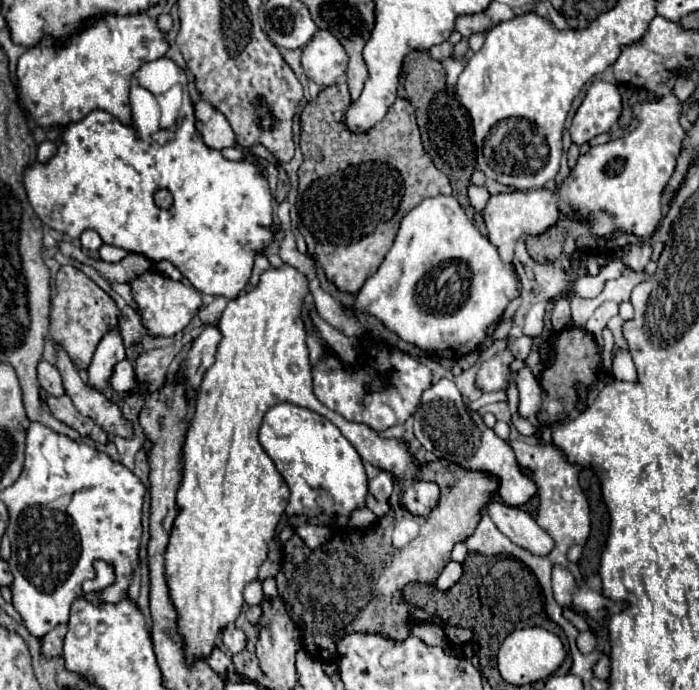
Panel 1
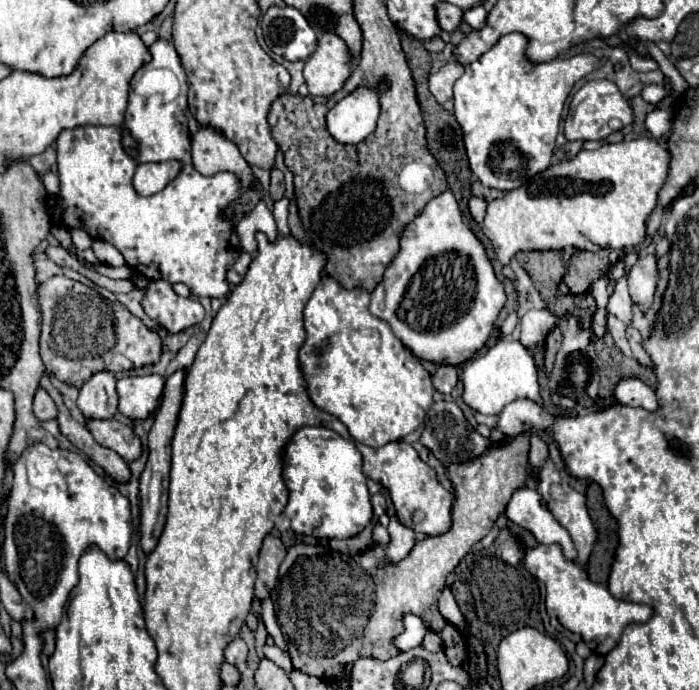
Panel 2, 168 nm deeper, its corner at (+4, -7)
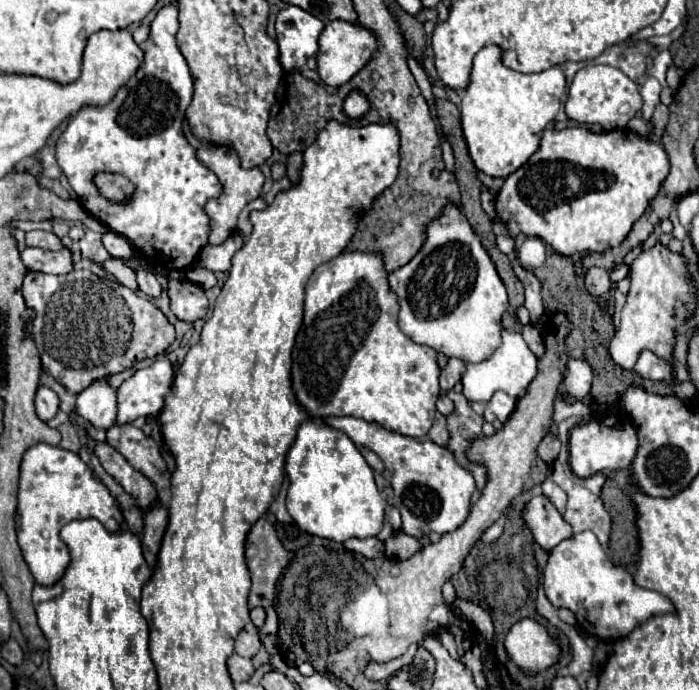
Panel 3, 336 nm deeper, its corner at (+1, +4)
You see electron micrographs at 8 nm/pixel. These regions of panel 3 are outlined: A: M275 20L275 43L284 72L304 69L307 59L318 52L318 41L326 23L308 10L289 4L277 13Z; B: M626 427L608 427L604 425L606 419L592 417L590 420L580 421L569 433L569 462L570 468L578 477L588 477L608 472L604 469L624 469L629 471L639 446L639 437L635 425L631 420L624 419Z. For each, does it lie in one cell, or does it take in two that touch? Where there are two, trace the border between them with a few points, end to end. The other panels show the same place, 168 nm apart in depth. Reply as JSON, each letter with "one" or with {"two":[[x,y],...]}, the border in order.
{"A":"one","B":"one"}

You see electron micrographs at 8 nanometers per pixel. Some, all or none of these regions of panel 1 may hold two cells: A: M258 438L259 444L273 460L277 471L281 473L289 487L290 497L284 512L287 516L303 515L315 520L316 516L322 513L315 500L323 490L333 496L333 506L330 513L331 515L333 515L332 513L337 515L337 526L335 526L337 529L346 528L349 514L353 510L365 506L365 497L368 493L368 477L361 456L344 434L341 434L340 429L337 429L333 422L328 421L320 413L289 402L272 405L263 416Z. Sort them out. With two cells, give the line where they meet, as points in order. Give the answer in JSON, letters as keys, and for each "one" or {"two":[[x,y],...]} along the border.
{"A":"one"}

